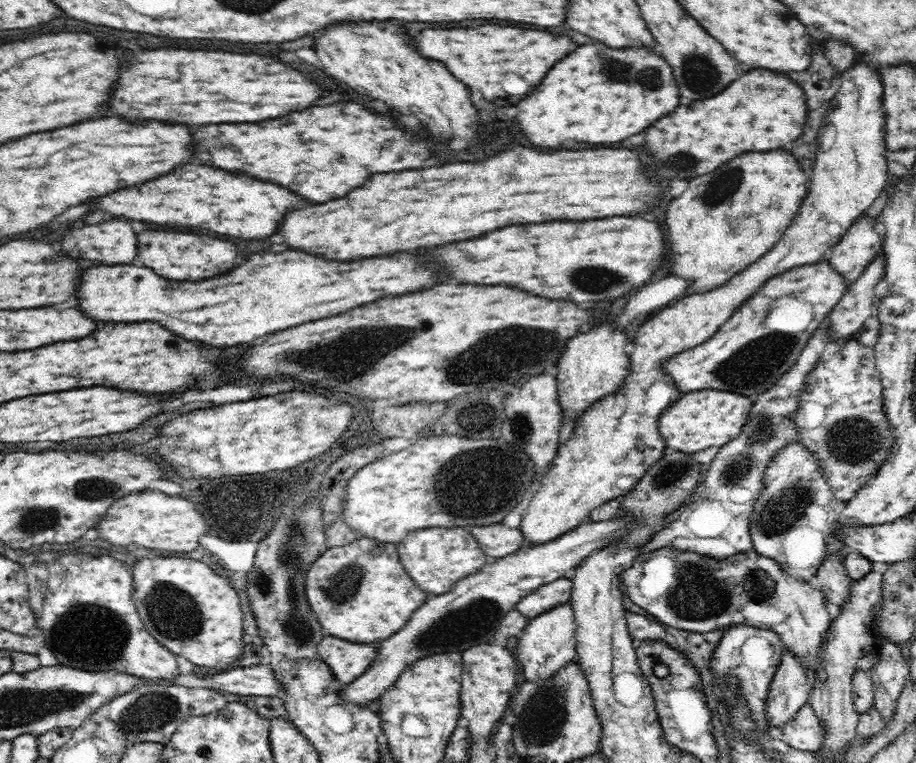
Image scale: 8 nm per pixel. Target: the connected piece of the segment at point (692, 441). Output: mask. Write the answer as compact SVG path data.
M690 392L684 394L660 416L659 433L667 447L688 455L706 450L710 446L721 447L738 436L738 430L742 430L742 426L746 424L742 420L746 420L750 406L752 402L748 398L730 392Z

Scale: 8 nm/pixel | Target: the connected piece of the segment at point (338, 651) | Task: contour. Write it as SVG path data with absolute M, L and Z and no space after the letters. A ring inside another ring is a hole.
M325 634L318 646L318 655L330 667L338 682L348 685L368 670L376 658L376 644L348 642Z

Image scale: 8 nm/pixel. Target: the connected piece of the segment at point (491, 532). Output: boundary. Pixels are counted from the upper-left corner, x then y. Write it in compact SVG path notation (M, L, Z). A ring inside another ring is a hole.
M503 522L488 524L488 526L476 526L472 528L472 534L480 542L482 550L490 560L497 560L516 552L524 541L522 531L510 528Z

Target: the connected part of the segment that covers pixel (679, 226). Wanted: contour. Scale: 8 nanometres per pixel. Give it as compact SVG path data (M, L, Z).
M786 150L772 152L748 152L728 164L722 164L706 176L690 180L688 190L672 200L666 208L668 240L672 254L672 272L686 278L688 296L696 292L705 293L726 284L734 274L756 262L766 254L784 234L784 230L794 220L802 200L806 198L806 176L796 158Z

